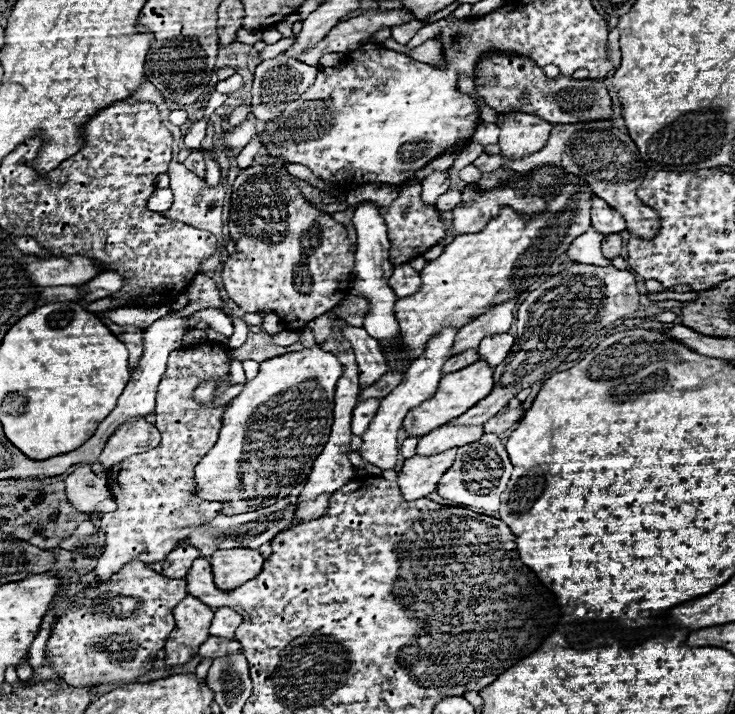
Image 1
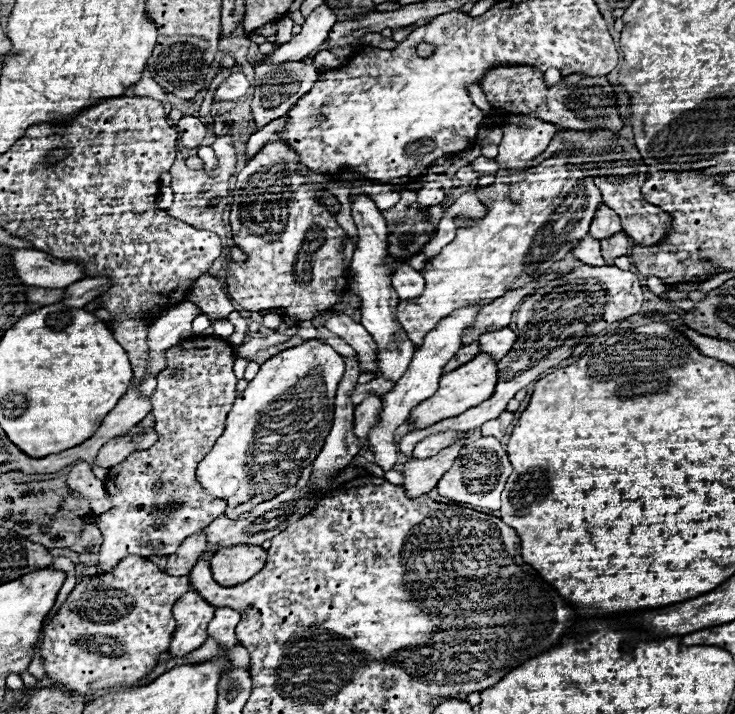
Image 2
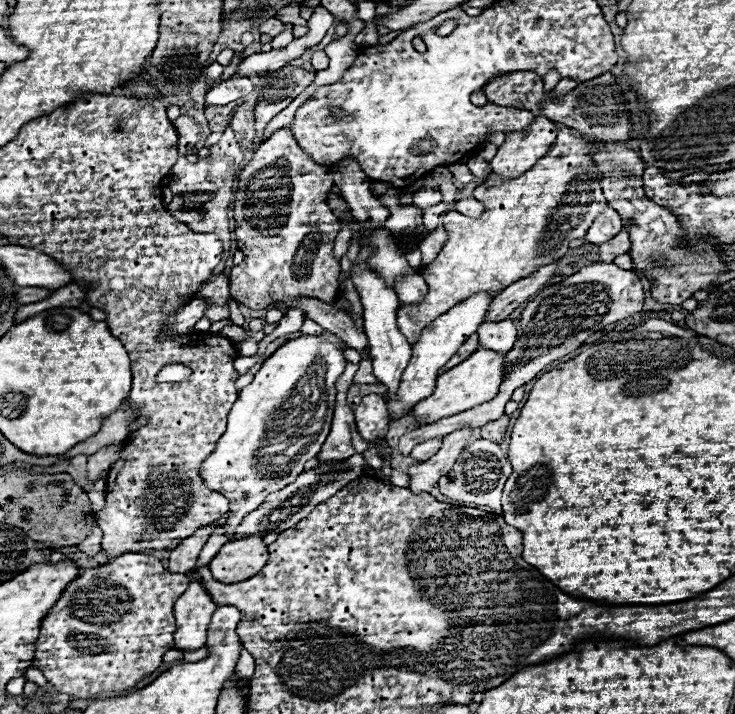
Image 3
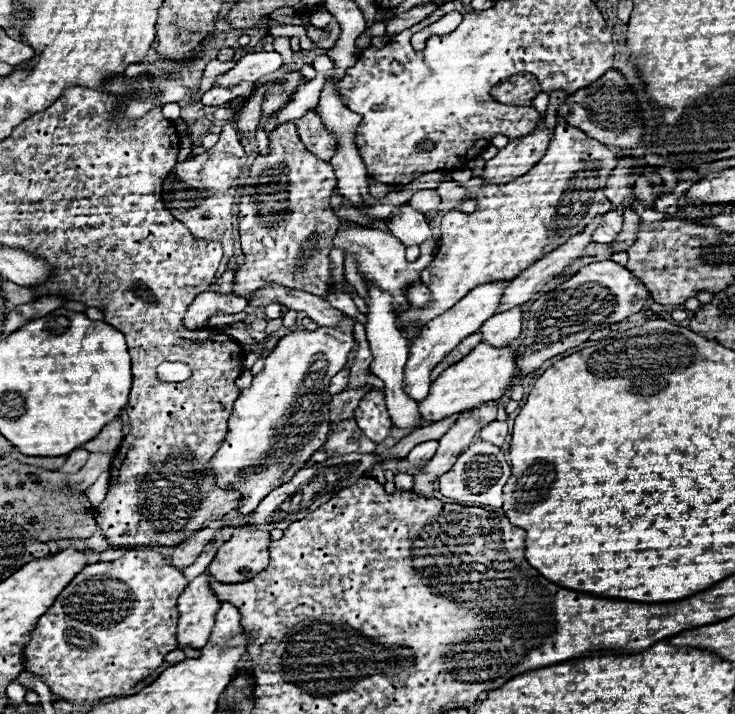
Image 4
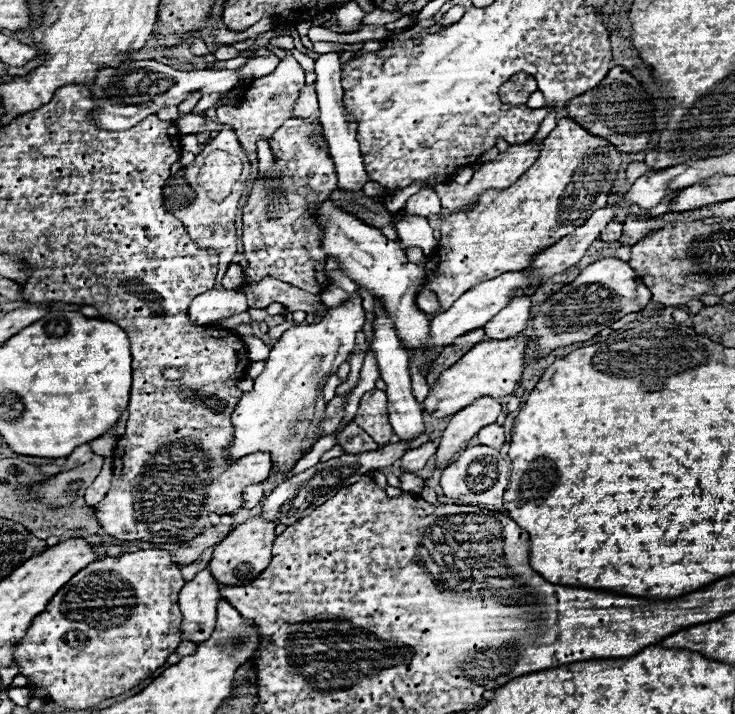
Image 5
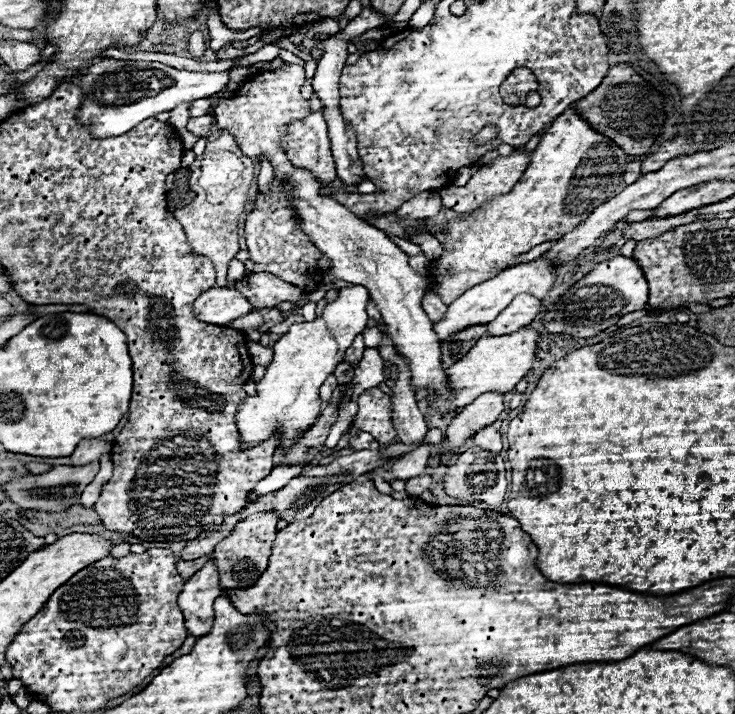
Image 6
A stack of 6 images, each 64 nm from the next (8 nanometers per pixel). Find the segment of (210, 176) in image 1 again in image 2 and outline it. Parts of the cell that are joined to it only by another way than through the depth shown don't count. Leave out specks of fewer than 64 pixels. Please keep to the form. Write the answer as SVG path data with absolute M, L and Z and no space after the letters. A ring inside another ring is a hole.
M200 146L198 147L198 156L202 159L204 169L211 175L217 167L217 159L211 146Z

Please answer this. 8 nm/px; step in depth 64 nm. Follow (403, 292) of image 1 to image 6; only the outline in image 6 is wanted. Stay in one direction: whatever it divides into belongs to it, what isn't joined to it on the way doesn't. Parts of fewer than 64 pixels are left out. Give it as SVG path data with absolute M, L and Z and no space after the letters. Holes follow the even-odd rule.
M426 292L424 294L422 308L430 316L432 322L438 322L438 318L444 318L444 314L446 314L446 306L440 302L438 294L434 294L434 292Z

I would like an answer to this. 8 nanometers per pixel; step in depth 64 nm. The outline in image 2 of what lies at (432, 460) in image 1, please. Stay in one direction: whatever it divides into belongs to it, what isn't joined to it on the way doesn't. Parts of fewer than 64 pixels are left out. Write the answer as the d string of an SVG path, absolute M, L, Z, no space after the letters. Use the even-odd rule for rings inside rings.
M456 442L444 450L440 450L436 456L430 458L410 458L404 464L404 490L408 498L418 498L422 494L428 494L432 488L436 488L438 480L450 470L452 462L456 460L456 454L460 450L462 442Z

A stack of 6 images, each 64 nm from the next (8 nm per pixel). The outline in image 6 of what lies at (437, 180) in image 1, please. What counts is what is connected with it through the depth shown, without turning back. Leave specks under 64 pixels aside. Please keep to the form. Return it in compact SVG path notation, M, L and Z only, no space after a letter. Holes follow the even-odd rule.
M426 190L422 194L416 194L412 200L404 202L396 210L396 216L412 218L412 220L426 220L426 218L436 216L440 210L442 210L442 202L440 202L438 190Z

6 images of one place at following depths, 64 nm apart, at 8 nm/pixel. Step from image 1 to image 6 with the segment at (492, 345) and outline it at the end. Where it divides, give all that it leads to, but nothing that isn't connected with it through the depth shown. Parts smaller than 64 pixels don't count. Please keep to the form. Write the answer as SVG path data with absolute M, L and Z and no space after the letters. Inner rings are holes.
M520 294L512 300L512 304L506 310L502 310L492 322L488 322L488 334L490 336L512 334L528 326L540 310L542 310L542 304L538 298L530 294Z

